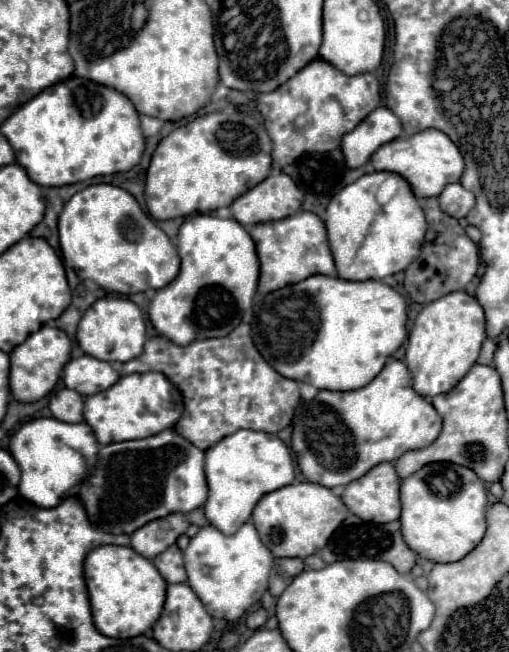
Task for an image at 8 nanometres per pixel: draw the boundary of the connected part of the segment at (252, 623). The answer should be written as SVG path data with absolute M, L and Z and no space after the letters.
M258 608L258 610L254 610L254 612L250 612L250 614L246 616L246 622L244 622L244 624L246 624L248 630L258 630L258 628L264 626L266 618L268 618L268 612L266 612L264 608Z

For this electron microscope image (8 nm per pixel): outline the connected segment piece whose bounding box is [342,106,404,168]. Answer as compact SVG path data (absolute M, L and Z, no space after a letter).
M386 106L376 108L342 138L342 152L346 164L350 168L360 168L384 142L402 136L402 132L404 130L400 126L400 120Z

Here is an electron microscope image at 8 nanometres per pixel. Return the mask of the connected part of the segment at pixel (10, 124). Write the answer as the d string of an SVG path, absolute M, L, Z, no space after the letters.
M72 76L20 106L4 124L2 134L14 148L16 160L32 182L66 186L94 176L108 176L134 168L144 152L140 116L124 94Z

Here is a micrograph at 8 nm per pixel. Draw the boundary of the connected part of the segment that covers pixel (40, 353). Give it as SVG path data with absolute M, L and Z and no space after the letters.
M42 326L38 332L30 334L20 346L10 352L10 388L12 396L20 402L36 402L50 394L60 378L64 364L70 360L70 338L64 330L54 326Z

